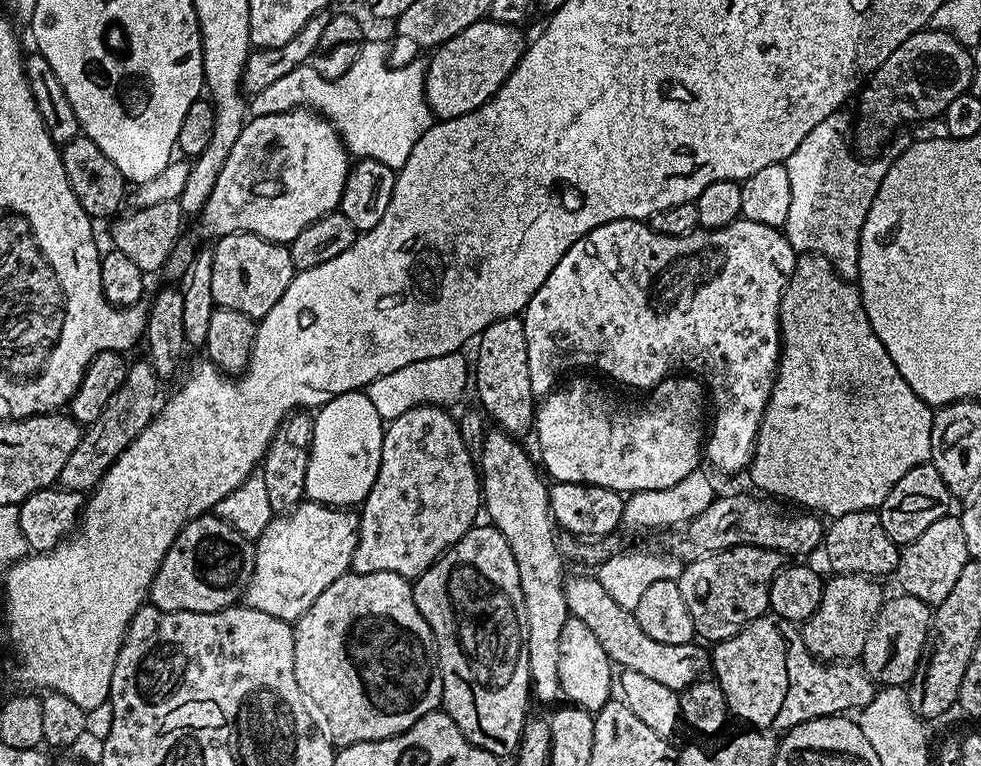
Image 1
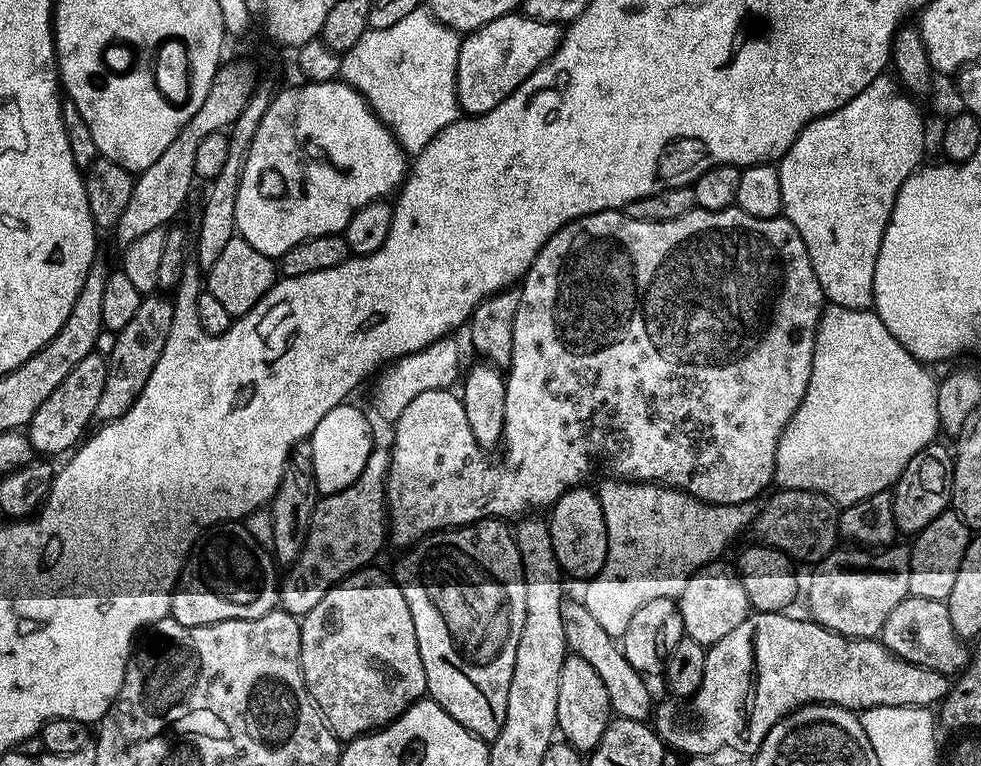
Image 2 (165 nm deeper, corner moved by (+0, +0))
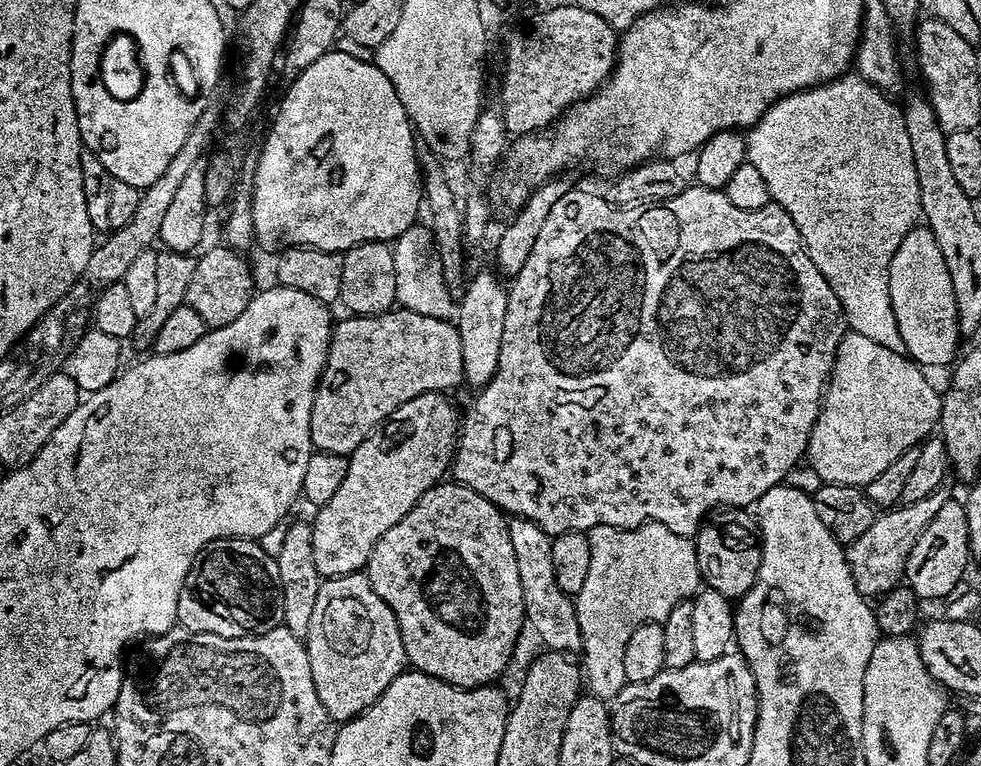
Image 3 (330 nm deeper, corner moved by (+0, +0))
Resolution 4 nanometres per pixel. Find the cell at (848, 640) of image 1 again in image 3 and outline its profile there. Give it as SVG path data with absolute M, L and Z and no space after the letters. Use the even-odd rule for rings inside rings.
M939 490L913 504L901 503L891 510L881 511L870 530L866 530L862 538L847 545L848 565L854 582L864 597L885 596L890 589L897 587L904 580L904 567L910 558L910 550L914 550L914 542L922 538L922 530L926 530L926 526L934 522L934 514L938 514L938 510L942 510L942 506L950 499L949 493L945 492Z

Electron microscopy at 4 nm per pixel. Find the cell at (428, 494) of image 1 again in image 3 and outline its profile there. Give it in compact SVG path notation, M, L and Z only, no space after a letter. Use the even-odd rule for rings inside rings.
M686 186L678 198L670 198L666 206L650 208L616 208L603 195L583 192L573 187L554 206L550 206L550 214L546 214L546 222L542 222L542 230L538 230L538 238L534 238L534 250L530 250L530 258L526 258L526 266L511 281L508 288L508 305L506 306L506 326L502 330L502 354L498 354L498 370L494 378L482 389L479 389L476 408L463 413L462 427L458 433L458 447L450 465L450 476L453 481L465 484L470 490L482 494L482 498L489 500L495 508L512 518L534 522L555 538L564 532L587 533L588 529L605 524L615 528L637 528L646 523L662 524L689 538L695 537L700 531L706 517L713 510L722 508L748 508L755 505L776 484L781 483L784 475L805 459L810 434L816 425L820 413L820 405L824 399L824 390L828 377L832 375L832 367L836 361L836 351L840 339L846 331L846 317L842 306L838 302L838 294L830 290L830 282L822 278L822 270L814 266L806 246L802 242L802 234L798 234L798 226L794 226L794 218L782 210L782 206L770 203L762 206L762 210L738 210L730 198L726 198L723 191L714 188Z

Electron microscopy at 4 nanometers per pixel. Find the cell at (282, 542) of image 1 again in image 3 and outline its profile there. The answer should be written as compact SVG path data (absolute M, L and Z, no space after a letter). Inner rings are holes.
M442 392L418 394L418 398L410 398L394 414L385 420L379 428L361 442L347 457L348 469L346 478L342 478L342 486L330 498L330 502L319 505L315 509L316 520L311 521L314 534L314 566L322 578L345 576L351 572L367 569L368 559L376 543L422 498L426 490L441 483L446 471L452 463L458 447L458 433L462 427L461 417L456 416L456 408L448 401L449 397Z

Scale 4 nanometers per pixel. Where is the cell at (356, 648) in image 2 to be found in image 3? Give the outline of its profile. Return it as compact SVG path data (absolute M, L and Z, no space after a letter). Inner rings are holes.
M363 571L334 576L321 583L314 614L310 614L306 643L314 690L318 690L318 698L330 718L337 722L353 720L359 712L366 711L408 664L394 610L378 598Z

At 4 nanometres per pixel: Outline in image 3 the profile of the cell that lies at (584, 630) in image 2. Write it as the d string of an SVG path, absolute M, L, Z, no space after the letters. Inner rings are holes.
M512 518L508 520L510 542L514 545L514 558L518 561L518 579L522 581L524 615L530 628L536 631L545 649L553 652L576 654L583 649L584 639L576 617L576 605L569 593L563 592L556 581L552 561L553 537L542 531L529 520Z

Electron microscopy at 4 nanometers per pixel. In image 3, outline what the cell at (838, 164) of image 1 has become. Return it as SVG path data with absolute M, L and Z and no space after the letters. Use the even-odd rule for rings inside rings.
M845 74L838 80L830 80L827 84L818 84L815 88L805 88L802 92L792 92L789 96L783 96L764 113L759 123L753 124L747 129L748 141L747 163L753 164L762 173L762 179L766 186L770 186L770 194L774 203L782 206L790 218L794 218L794 226L798 226L798 234L802 234L802 242L818 270L822 270L822 278L830 282L830 290L838 294L838 302L842 306L849 329L866 338L878 342L878 346L886 346L886 350L894 350L894 354L908 356L906 342L902 342L902 333L898 331L898 318L894 318L894 306L890 302L890 262L900 246L902 238L911 228L917 227L921 219L920 194L918 190L918 170L914 166L914 150L910 148L910 134L906 134L906 122L904 113L899 103L887 100L885 93L864 80L858 74Z

